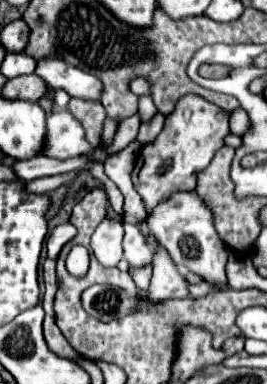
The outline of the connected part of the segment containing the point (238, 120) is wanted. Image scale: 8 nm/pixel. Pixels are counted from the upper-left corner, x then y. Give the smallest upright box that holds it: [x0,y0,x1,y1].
[230,108,246,136]

